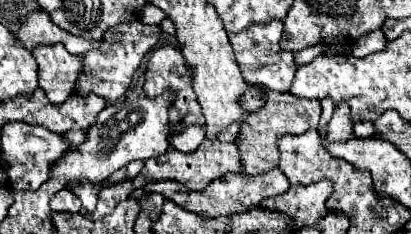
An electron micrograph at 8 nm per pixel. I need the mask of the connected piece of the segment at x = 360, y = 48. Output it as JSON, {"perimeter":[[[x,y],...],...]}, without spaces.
{"perimeter":[[[376,29],[376,31],[366,33],[364,37],[360,37],[360,39],[350,47],[350,51],[352,51],[352,55],[356,55],[356,57],[364,57],[364,55],[368,55],[368,53],[382,51],[386,45],[388,45],[388,41],[386,41],[382,29]]]}

